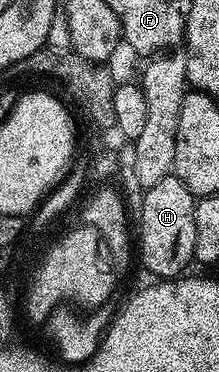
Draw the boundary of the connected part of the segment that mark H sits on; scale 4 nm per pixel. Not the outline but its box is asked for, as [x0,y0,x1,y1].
[137,175,196,278]

